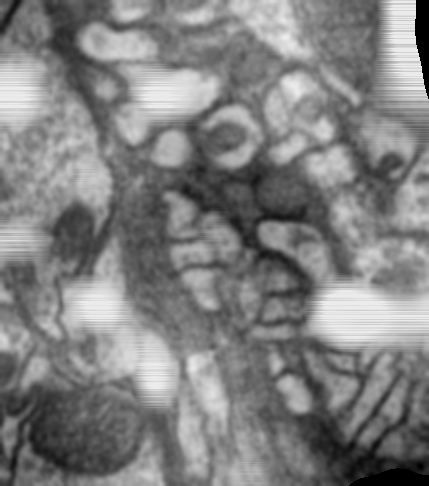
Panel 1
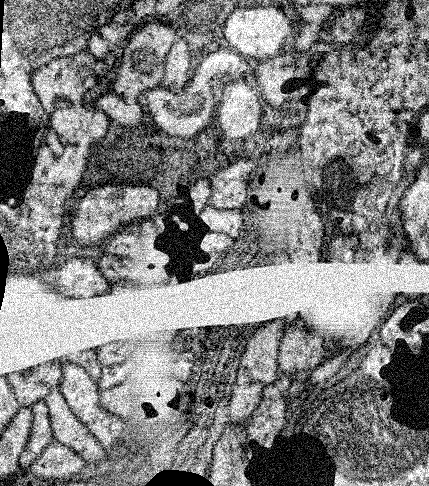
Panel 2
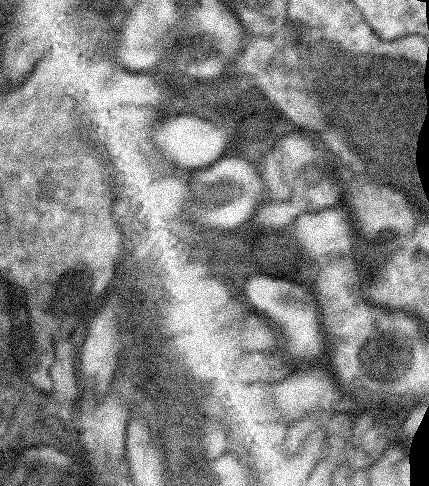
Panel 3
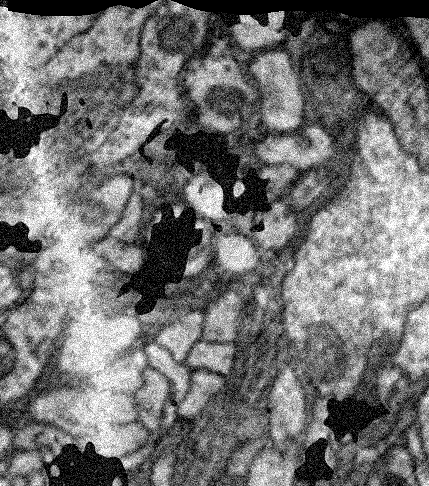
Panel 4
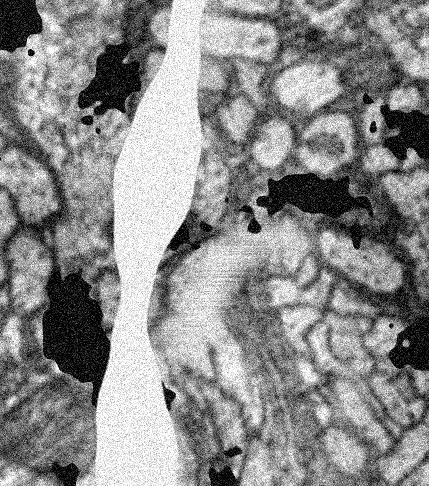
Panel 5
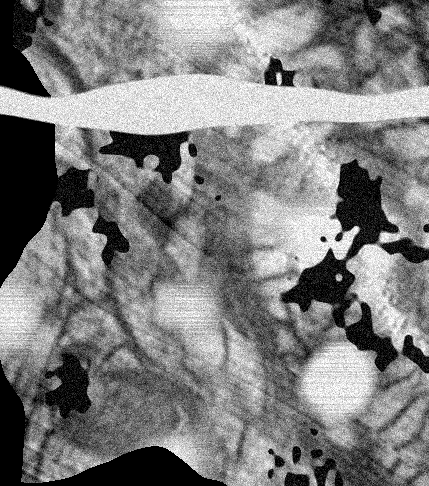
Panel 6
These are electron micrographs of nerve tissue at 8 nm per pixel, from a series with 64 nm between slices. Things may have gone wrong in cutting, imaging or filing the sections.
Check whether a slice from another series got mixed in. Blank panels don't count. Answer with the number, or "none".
none

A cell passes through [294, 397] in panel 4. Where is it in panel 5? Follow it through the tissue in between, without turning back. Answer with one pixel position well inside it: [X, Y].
[189, 280]

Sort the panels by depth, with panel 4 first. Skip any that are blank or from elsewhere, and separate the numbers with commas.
4, 3, 1, 2, 6, 5

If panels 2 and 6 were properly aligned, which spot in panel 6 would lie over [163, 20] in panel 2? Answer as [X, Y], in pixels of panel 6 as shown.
[381, 1]

